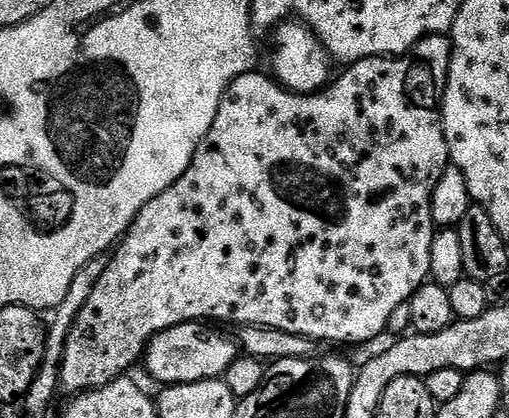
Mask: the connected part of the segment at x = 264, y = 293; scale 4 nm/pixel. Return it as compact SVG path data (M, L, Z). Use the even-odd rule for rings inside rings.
M430 34L412 45L407 54L363 58L351 63L315 94L296 94L267 73L238 76L238 80L226 88L222 104L218 104L218 116L214 116L210 132L206 132L202 144L194 152L190 168L186 168L184 175L173 186L166 188L166 192L154 196L154 200L138 212L109 257L106 272L102 272L98 284L94 284L90 300L86 300L82 312L78 312L70 328L60 365L60 390L68 396L75 396L86 390L102 388L115 378L127 375L128 369L143 359L148 342L155 334L183 322L208 320L204 318L213 318L216 322L236 322L237 327L278 328L282 332L311 338L317 344L368 342L380 333L383 335L398 304L409 302L414 292L418 292L418 288L430 278L430 244L438 229L432 218L432 197L438 180L442 180L442 172L450 165L448 145L444 139L442 103L451 59L451 41L445 35Z

